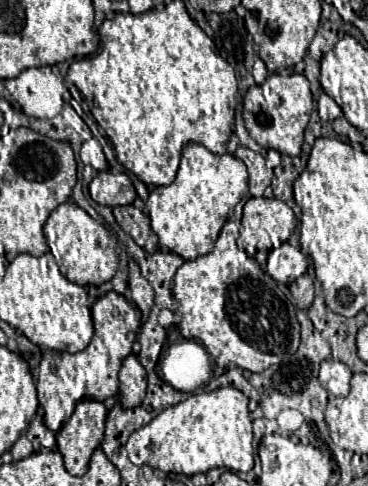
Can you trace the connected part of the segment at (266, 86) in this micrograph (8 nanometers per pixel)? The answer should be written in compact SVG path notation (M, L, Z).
M274 72L268 74L264 84L252 86L244 96L244 122L250 136L262 148L274 148L280 154L298 156L304 140L304 128L310 120L312 112L312 92L306 76L302 74L282 74Z

